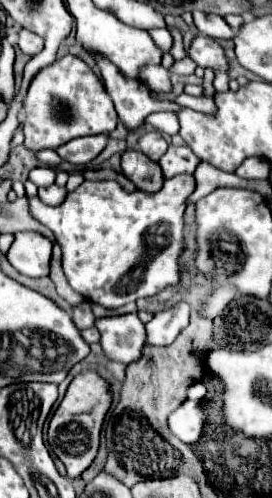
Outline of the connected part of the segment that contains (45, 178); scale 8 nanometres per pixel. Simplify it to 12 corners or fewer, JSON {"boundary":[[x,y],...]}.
{"boundary":[[37,166],[31,170],[29,180],[37,186],[55,182],[55,168]]}

